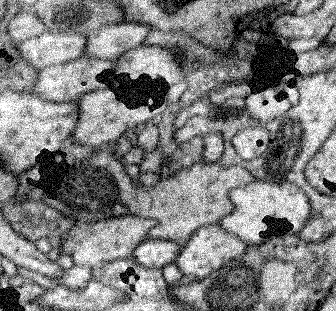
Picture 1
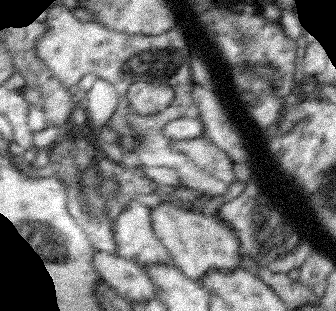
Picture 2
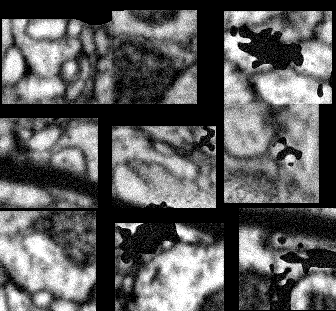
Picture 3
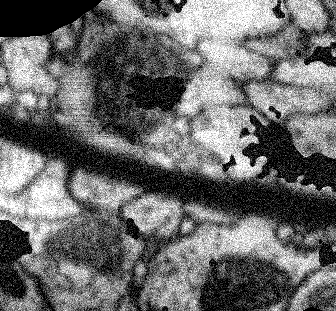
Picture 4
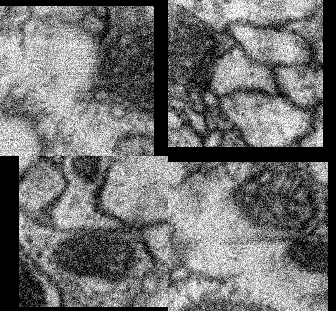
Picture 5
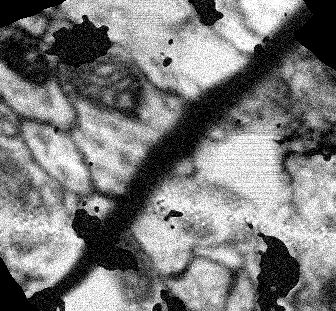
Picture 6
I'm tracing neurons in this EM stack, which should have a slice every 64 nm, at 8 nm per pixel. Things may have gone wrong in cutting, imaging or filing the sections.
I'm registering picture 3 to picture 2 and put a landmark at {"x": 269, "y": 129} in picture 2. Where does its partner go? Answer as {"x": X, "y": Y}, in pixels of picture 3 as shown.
{"x": 151, "y": 259}

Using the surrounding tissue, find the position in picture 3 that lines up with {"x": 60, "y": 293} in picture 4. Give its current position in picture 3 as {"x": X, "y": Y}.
{"x": 29, "y": 271}

